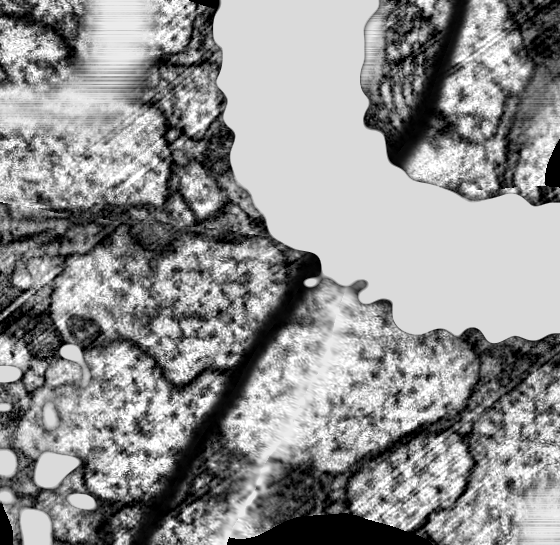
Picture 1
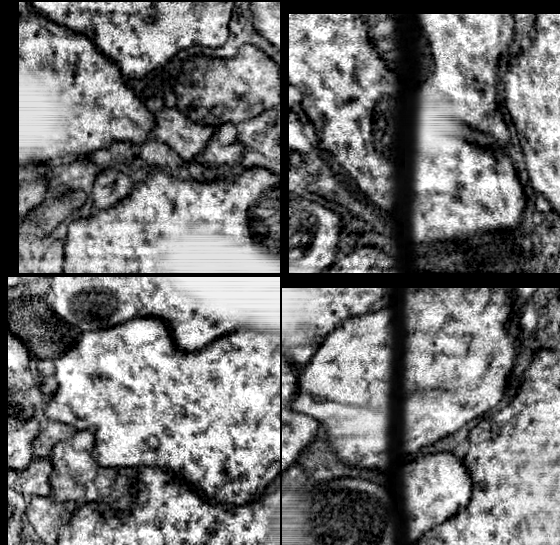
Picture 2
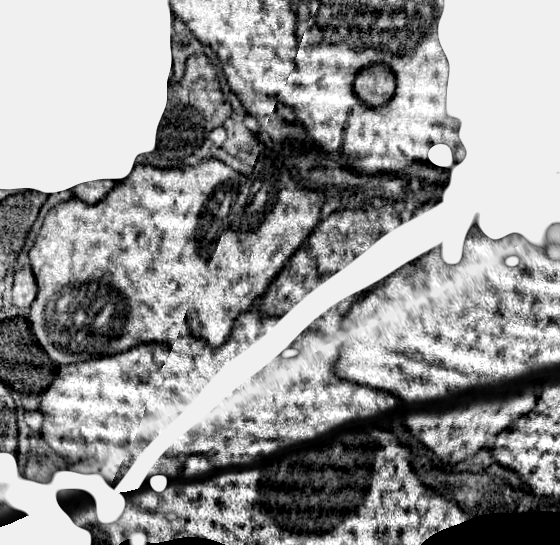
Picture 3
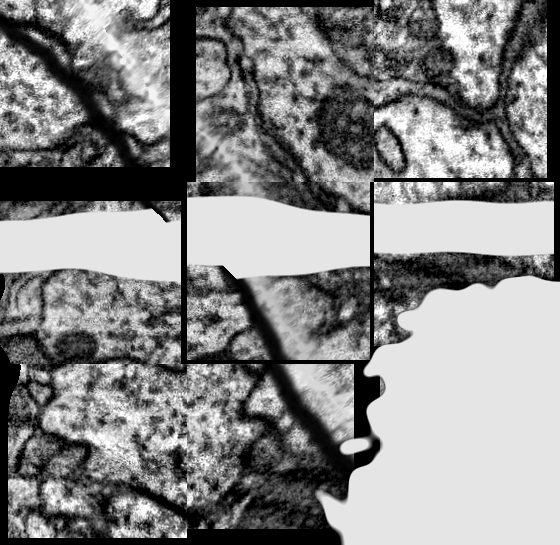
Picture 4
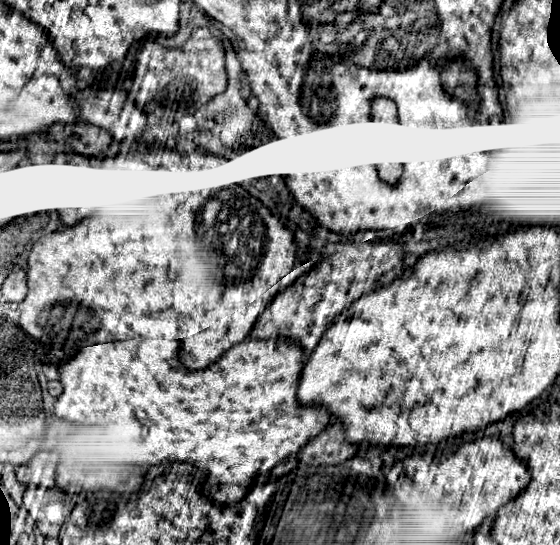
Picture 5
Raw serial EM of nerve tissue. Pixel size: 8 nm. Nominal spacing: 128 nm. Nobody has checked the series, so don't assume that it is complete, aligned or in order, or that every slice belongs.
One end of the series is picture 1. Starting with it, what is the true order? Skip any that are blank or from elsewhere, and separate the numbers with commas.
1, 4, 2, 5, 3

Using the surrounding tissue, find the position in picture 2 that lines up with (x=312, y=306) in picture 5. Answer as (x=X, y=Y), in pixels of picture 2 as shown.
(x=324, y=308)

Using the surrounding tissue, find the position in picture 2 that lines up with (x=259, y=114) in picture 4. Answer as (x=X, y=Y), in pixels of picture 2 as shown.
(x=307, y=145)

